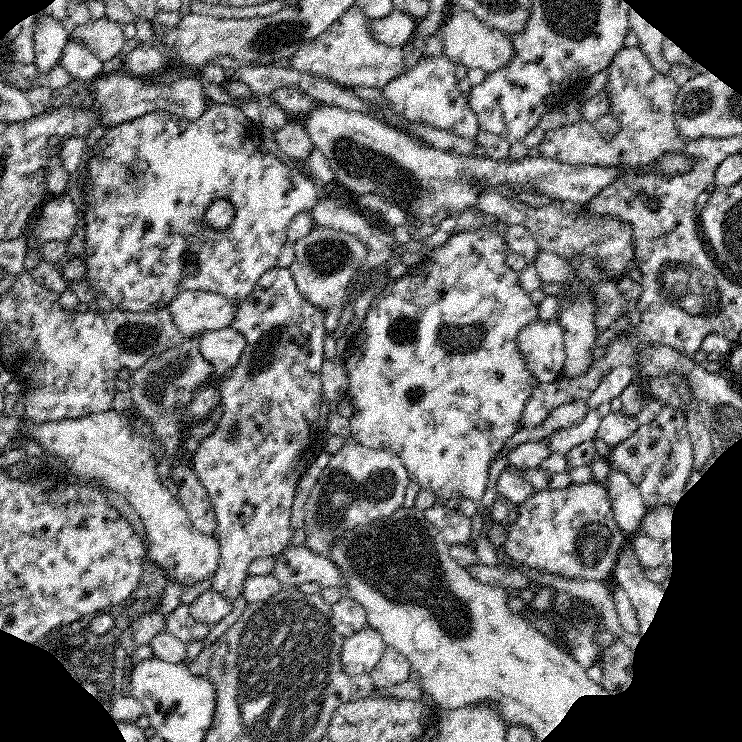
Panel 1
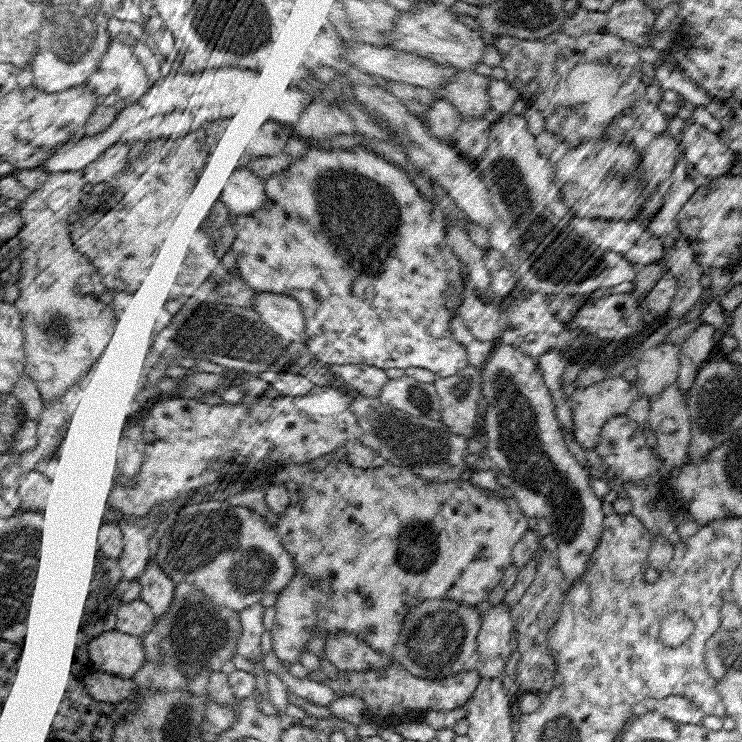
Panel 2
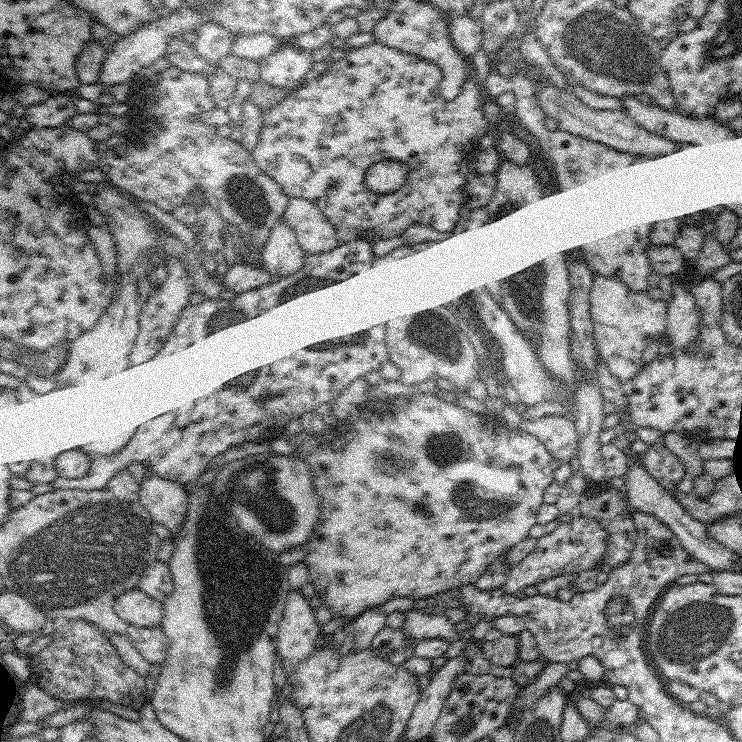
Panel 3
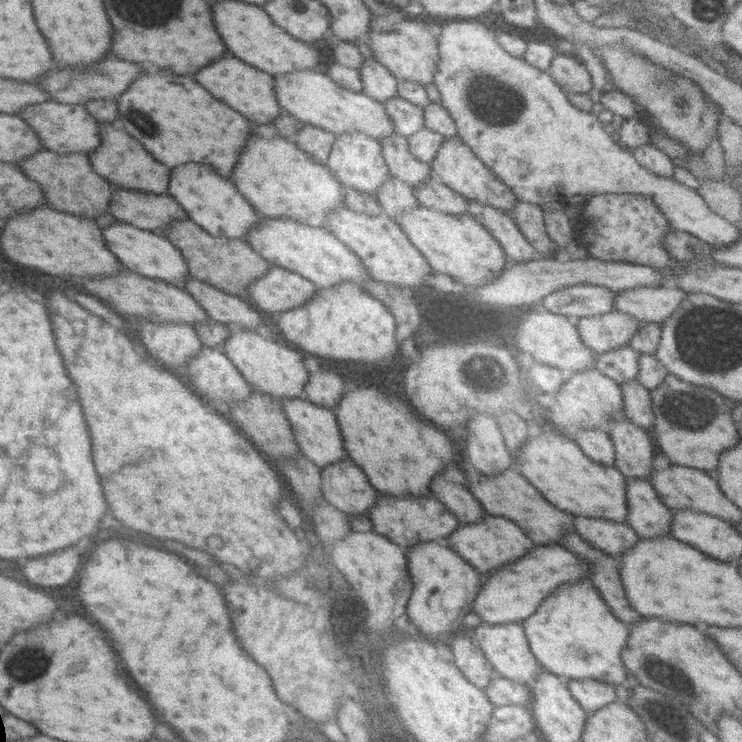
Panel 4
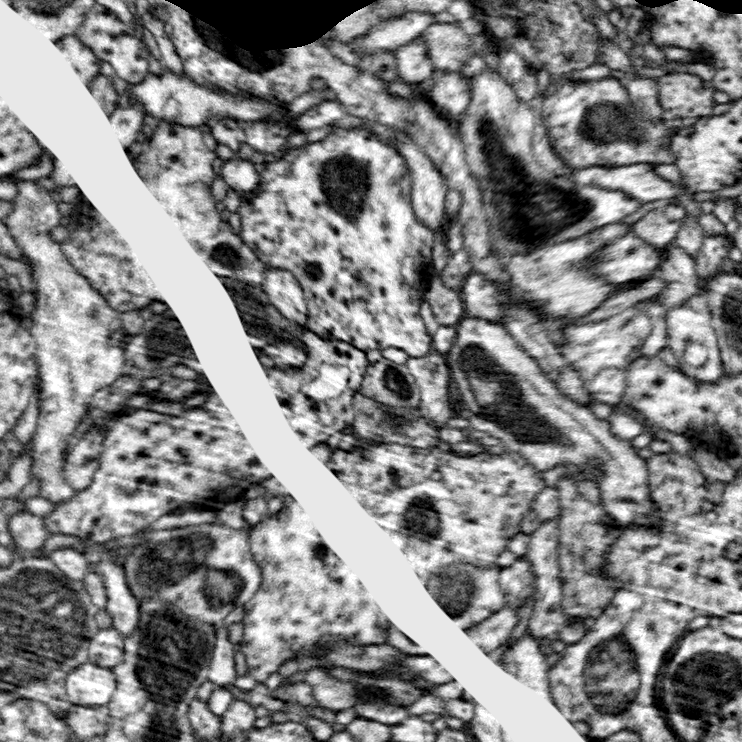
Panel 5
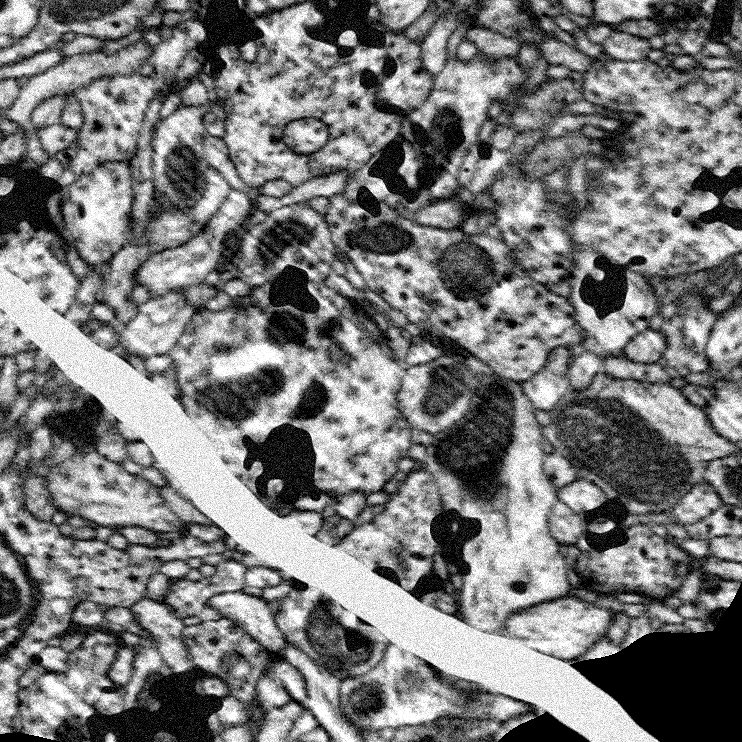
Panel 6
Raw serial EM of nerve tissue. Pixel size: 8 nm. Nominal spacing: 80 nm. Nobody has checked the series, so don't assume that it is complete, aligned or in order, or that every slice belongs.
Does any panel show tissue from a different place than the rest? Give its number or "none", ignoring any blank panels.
4

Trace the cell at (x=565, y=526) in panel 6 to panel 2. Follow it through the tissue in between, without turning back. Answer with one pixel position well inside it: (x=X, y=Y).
(x=103, y=687)

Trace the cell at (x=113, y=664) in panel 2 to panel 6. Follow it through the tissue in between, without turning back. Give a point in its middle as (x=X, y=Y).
(x=584, y=497)

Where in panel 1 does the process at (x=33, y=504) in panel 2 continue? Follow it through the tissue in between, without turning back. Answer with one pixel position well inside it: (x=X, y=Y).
(x=212, y=607)

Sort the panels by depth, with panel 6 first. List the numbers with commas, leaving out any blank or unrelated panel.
6, 3, 1, 5, 2

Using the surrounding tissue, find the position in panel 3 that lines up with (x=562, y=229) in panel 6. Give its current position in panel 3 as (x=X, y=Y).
(x=139, y=290)

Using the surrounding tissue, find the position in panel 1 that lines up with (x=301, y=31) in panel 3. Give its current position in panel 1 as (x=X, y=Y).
(x=40, y=187)

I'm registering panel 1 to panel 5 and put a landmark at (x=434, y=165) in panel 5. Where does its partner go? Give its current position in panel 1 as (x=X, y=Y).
(x=177, y=90)

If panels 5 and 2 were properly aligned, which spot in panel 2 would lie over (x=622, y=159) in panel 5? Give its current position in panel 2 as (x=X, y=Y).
(x=631, y=216)

